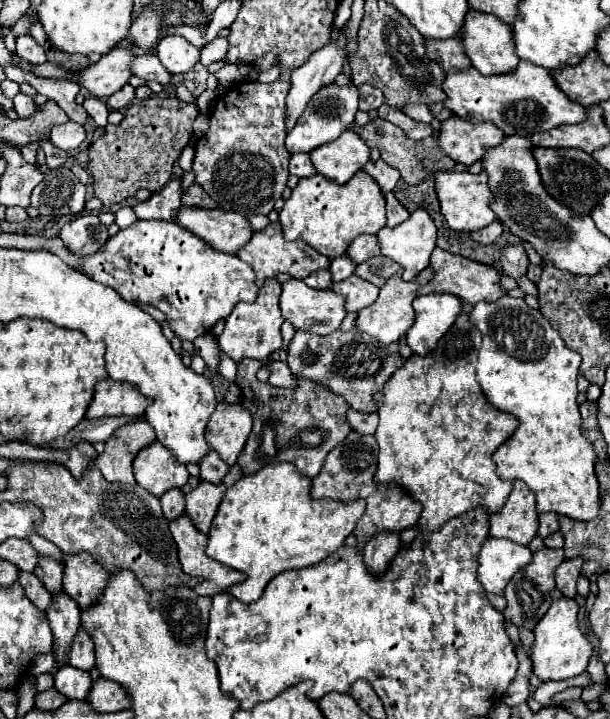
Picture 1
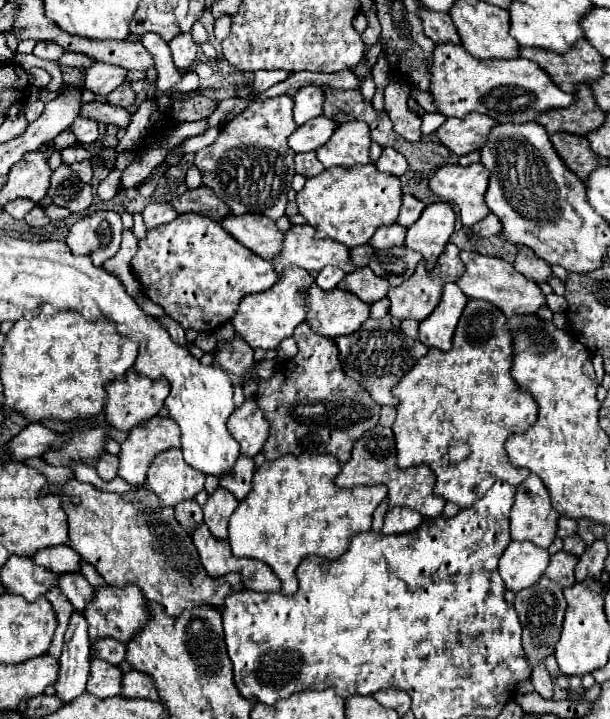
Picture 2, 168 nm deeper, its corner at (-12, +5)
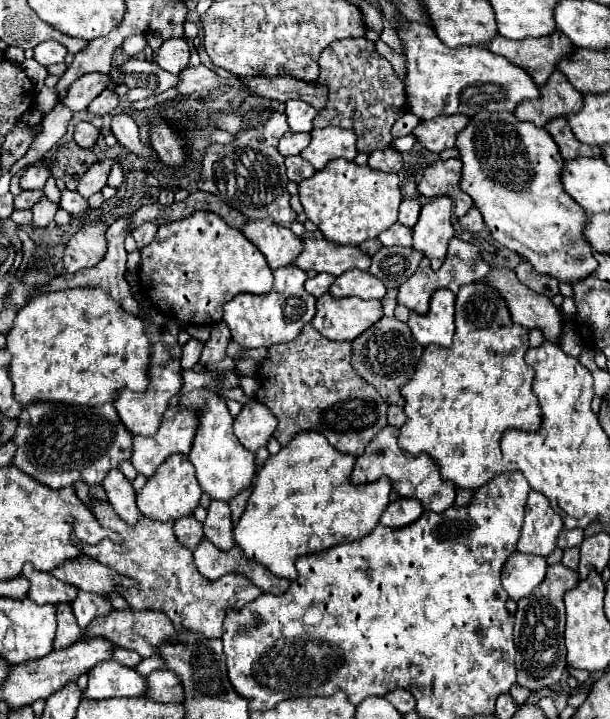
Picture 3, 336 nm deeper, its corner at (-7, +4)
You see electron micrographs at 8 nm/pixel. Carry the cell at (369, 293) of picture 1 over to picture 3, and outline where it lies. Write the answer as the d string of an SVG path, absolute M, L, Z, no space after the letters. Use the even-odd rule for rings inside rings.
M351 269L351 271L347 271L347 273L343 273L335 279L329 293L333 297L355 295L355 297L361 297L361 299L381 299L387 293L387 289L385 289L383 281L375 279L371 273Z

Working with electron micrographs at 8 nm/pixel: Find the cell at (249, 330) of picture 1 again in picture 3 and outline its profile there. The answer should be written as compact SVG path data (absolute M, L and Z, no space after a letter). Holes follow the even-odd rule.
M287 265L275 269L275 283L269 293L265 295L241 293L233 297L225 305L225 315L223 315L223 321L231 329L233 341L237 341L245 349L257 349L295 339L295 335L299 335L299 331L315 317L315 297L305 291L303 287L305 281L307 273L303 269Z

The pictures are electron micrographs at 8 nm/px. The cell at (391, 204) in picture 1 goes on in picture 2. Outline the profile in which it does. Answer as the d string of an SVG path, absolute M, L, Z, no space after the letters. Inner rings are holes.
M404 194L402 208L400 208L400 216L398 216L398 224L404 226L404 228L412 226L420 218L422 210L424 210L424 204L418 198L414 198L410 194Z

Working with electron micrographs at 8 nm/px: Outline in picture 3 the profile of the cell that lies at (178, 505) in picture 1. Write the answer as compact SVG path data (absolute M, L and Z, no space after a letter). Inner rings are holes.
M193 515L181 517L181 519L175 521L175 537L187 549L195 549L197 543L199 543L199 539L203 537L203 525Z

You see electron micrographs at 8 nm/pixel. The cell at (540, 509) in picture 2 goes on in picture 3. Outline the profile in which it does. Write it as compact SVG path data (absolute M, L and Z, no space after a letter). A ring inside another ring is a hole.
M531 491L525 505L525 521L517 541L517 551L547 557L555 549L561 529L563 519L551 511L547 497L543 497L539 491Z

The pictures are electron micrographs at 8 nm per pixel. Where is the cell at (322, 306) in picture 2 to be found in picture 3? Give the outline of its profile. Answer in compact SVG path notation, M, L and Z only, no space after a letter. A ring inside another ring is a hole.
M325 293L317 299L313 327L331 341L351 341L383 315L379 301L363 301L355 297L335 299Z

